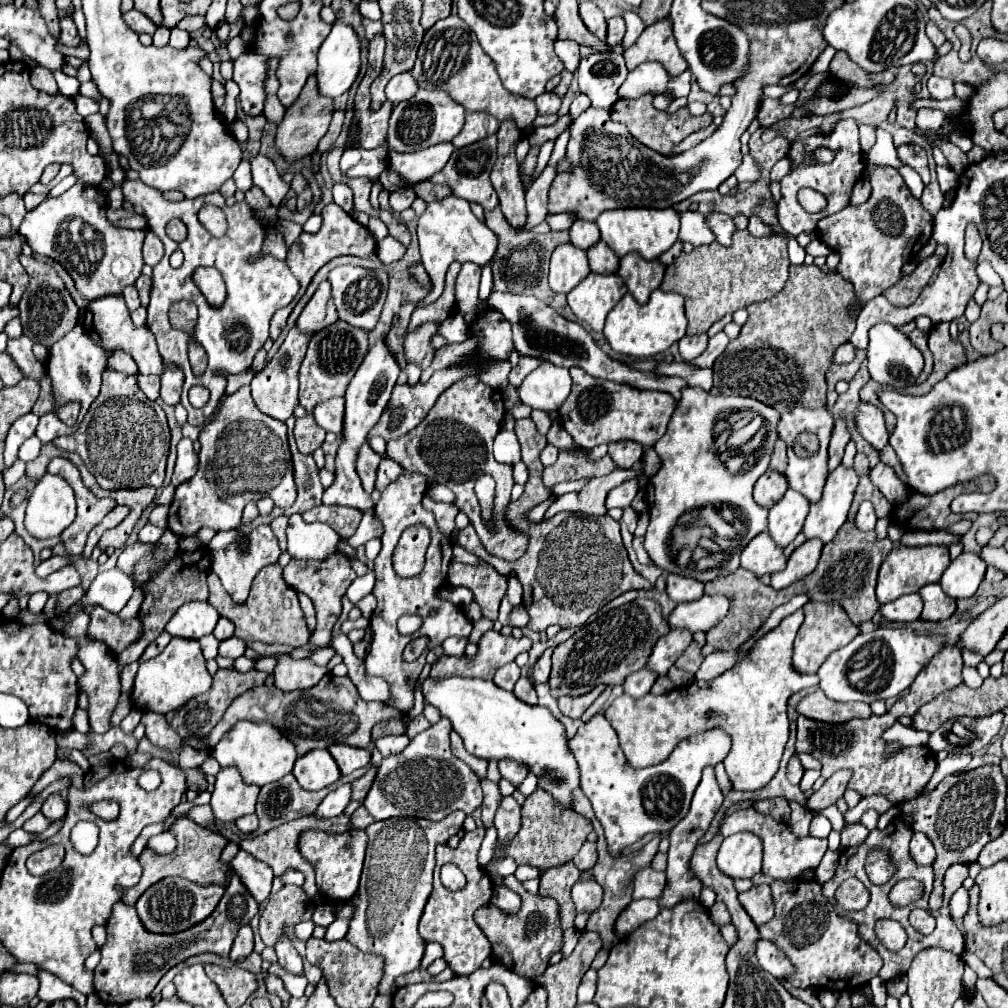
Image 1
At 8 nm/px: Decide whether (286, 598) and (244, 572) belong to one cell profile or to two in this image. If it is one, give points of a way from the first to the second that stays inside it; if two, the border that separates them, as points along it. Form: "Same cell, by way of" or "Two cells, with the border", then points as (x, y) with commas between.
Two cells, with the border (210, 570), (213, 570), (220, 577), (224, 590), (228, 592), (234, 602), (244, 603), (248, 599), (256, 574), (262, 568), (278, 562)

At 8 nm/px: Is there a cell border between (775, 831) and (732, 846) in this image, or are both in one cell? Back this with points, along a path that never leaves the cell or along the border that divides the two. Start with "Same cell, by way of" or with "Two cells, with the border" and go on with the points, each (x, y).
Two cells, with the border (723, 837), (728, 837), (732, 834), (737, 834), (739, 831), (750, 831), (754, 834), (757, 834), (763, 840), (763, 866), (761, 871)

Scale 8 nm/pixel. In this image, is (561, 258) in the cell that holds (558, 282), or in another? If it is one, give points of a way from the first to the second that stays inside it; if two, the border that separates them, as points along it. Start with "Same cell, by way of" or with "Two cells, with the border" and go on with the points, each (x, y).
Same cell, by way of (559, 269)

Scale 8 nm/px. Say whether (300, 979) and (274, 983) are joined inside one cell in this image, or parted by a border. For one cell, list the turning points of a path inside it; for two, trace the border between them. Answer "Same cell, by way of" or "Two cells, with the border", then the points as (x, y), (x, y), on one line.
Two cells, with the border (270, 974), (278, 976), (278, 978), (282, 980), (284, 986), (286, 987), (286, 990), (290, 993), (290, 996), (292, 997)

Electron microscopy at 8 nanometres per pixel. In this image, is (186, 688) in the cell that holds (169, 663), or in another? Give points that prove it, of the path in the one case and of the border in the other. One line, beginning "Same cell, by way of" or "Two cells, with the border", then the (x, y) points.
Same cell, by way of (172, 677)

